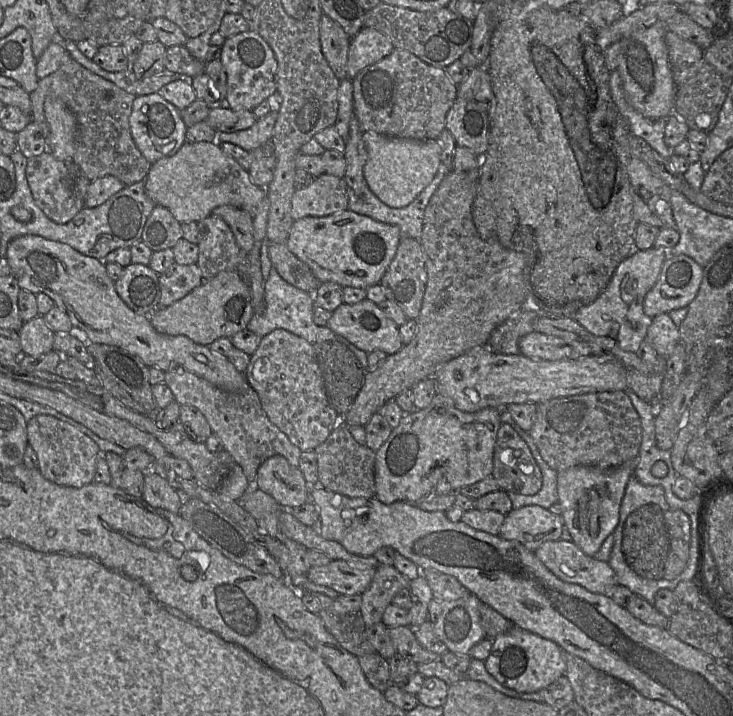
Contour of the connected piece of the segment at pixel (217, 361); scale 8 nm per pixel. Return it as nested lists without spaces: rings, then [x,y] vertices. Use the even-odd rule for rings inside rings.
[[[35,235],[20,236],[10,241],[4,258],[20,288],[34,294],[48,295],[56,306],[68,314],[73,326],[84,333],[83,338],[87,343],[118,346],[139,357],[148,367],[157,367],[164,371],[182,368],[228,392],[241,392],[251,387],[244,372],[238,371],[226,356],[211,351],[209,346],[195,343],[187,336],[159,333],[152,326],[148,314],[139,314],[129,308],[118,295],[115,281],[108,276],[103,260],[86,256],[67,244]]]

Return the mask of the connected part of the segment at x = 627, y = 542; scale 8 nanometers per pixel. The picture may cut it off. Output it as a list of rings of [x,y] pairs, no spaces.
[[[655,504],[641,507],[627,516],[622,531],[627,563],[638,575],[650,580],[676,579],[686,568],[690,558],[691,520],[680,509],[665,514]]]

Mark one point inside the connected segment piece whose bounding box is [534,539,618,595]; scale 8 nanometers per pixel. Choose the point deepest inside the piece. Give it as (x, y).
(564, 559)

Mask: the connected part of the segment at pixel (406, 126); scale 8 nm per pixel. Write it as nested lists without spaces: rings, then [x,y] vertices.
[[[395,48],[378,62],[365,67],[351,79],[354,114],[362,131],[418,140],[437,139],[445,129],[446,115],[457,99],[458,84],[452,82],[444,68],[429,65],[411,52]]]

